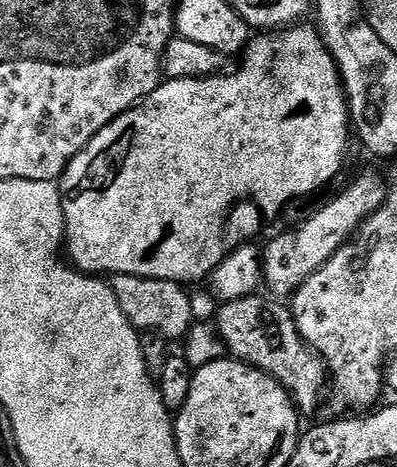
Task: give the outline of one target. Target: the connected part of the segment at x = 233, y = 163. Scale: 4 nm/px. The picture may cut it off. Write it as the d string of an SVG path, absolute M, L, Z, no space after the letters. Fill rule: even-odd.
M300 23L289 29L263 31L252 36L241 54L243 62L236 73L228 77L182 77L164 80L130 111L122 113L109 123L90 143L74 157L58 182L59 194L63 196L63 223L65 226L65 253L71 256L70 264L88 275L114 275L124 273L130 277L148 277L166 281L206 282L215 268L234 249L254 242L255 236L266 227L290 201L315 193L327 185L339 173L343 165L343 152L347 149L349 133L348 100L344 94L343 80L335 64L334 55L323 45L318 28L314 24Z

